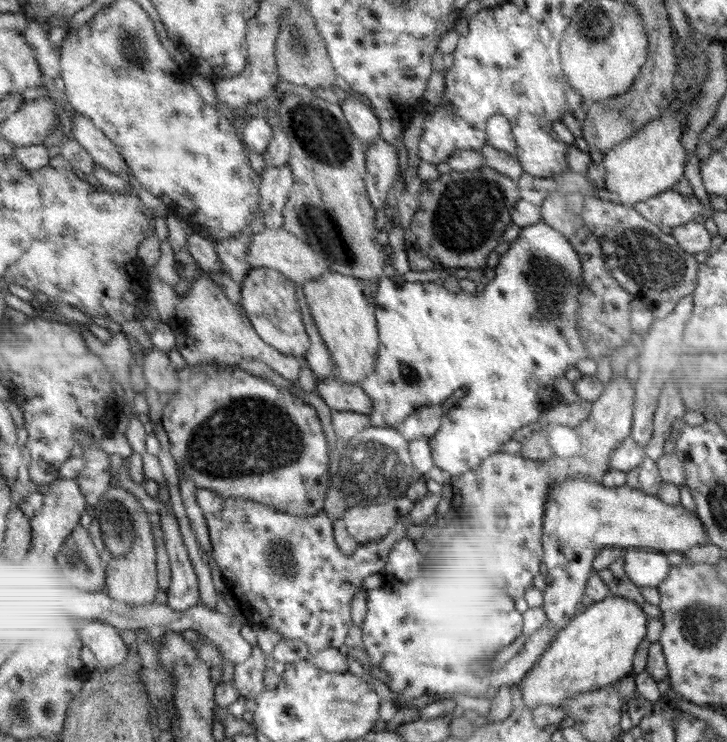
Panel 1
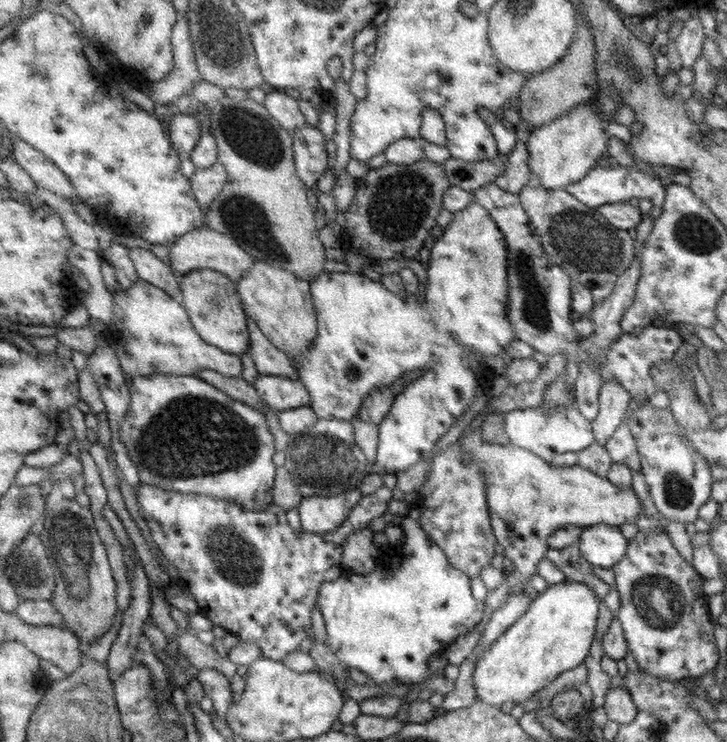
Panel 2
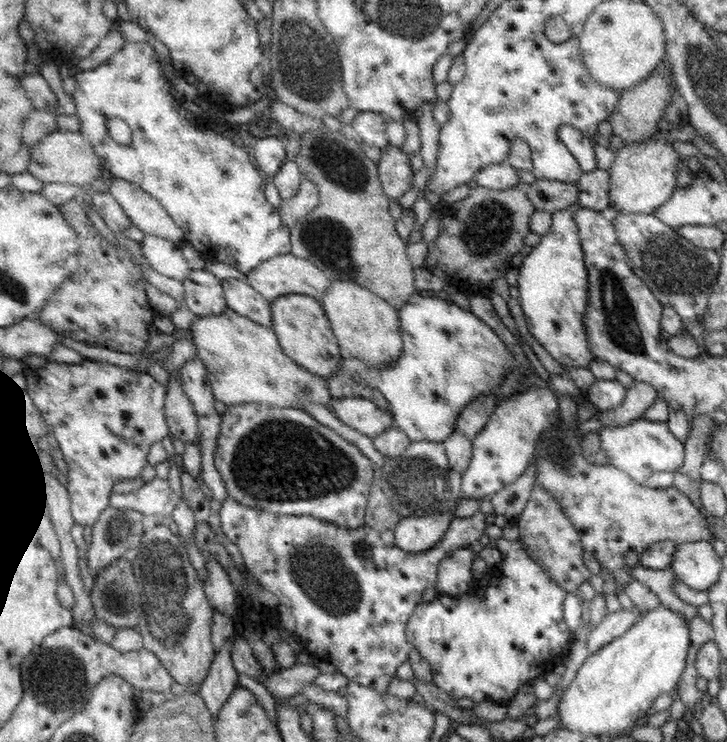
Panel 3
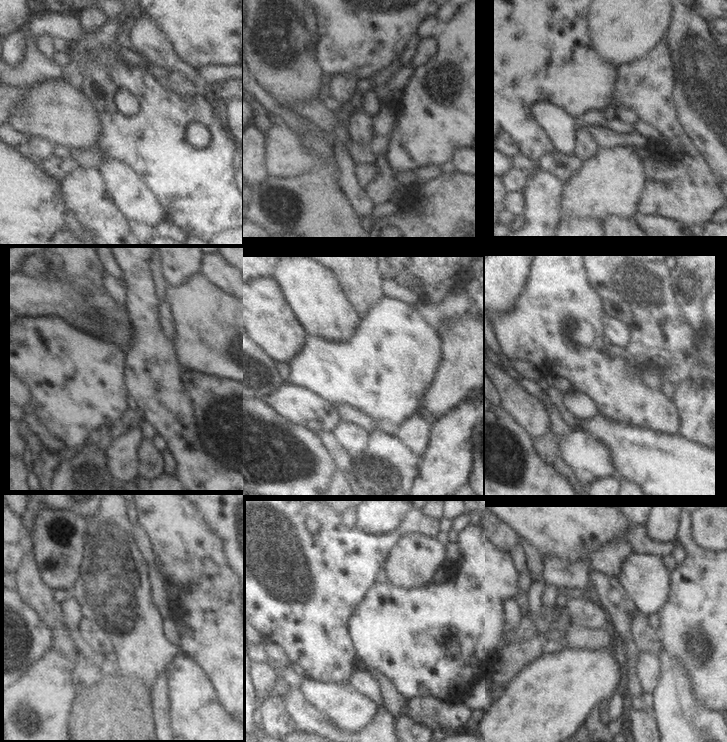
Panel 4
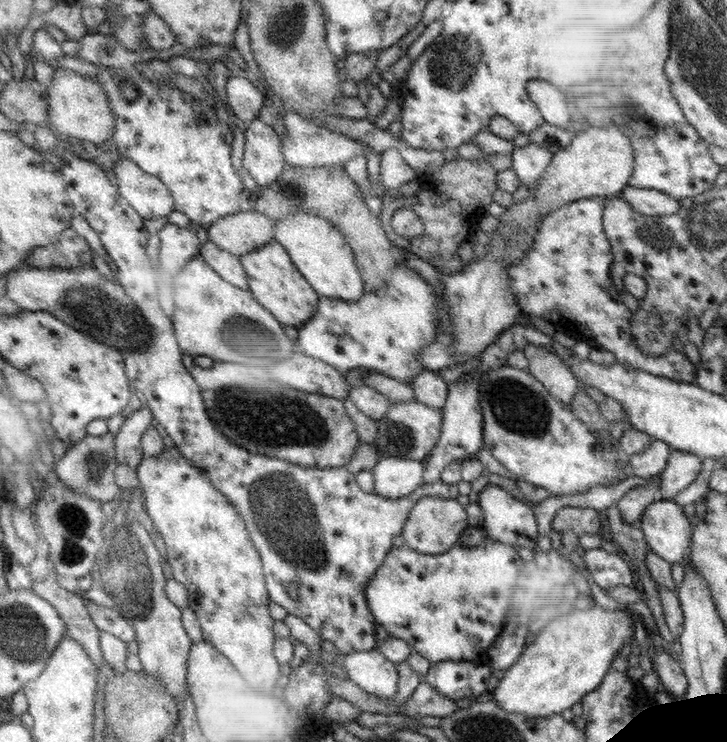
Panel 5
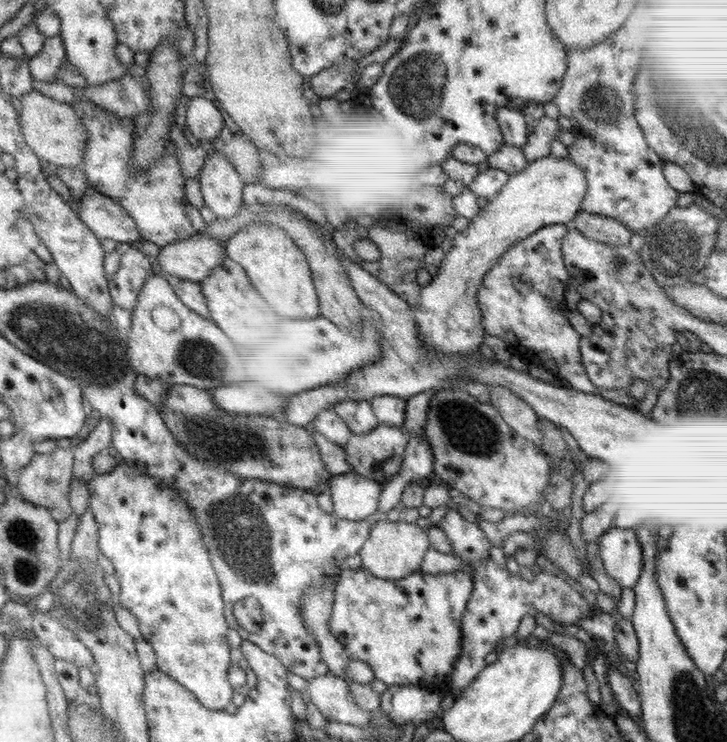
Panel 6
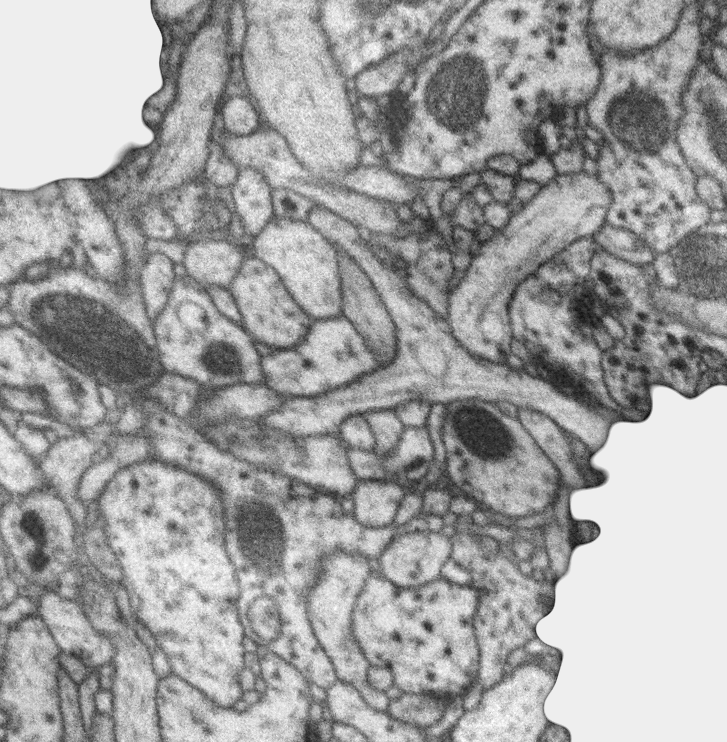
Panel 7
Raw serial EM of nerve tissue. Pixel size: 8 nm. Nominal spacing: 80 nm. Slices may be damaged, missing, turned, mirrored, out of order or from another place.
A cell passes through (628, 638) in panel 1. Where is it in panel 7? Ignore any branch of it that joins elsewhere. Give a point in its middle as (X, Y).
(511, 717)

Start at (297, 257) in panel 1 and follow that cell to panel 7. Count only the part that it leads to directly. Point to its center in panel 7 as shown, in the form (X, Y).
(214, 264)

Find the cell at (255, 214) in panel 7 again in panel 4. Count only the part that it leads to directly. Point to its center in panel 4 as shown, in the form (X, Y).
(247, 155)

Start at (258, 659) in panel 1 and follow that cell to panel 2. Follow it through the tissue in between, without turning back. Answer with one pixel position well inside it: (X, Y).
(218, 689)

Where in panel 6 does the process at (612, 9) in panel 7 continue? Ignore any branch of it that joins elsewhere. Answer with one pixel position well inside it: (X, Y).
(593, 0)

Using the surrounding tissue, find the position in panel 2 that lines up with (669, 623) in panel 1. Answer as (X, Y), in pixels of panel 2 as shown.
(628, 600)

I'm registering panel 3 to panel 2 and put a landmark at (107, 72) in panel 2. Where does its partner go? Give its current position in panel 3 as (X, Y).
(196, 98)

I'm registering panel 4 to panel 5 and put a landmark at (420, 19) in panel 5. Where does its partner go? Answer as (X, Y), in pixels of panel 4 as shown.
(412, 38)

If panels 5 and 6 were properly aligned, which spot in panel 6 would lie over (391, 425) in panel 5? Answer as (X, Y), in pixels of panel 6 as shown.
(350, 448)

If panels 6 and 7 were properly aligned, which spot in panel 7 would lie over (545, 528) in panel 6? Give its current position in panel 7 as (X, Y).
(566, 540)

